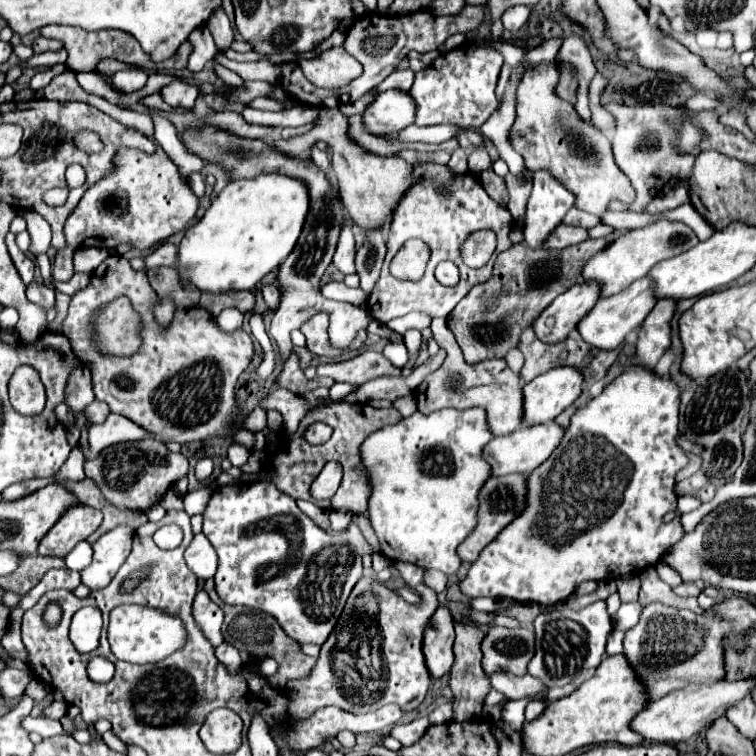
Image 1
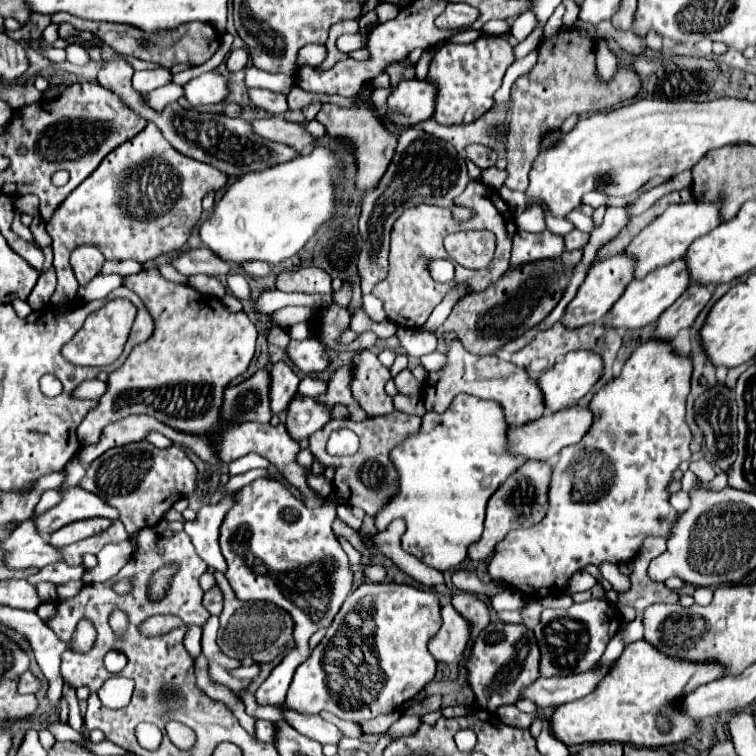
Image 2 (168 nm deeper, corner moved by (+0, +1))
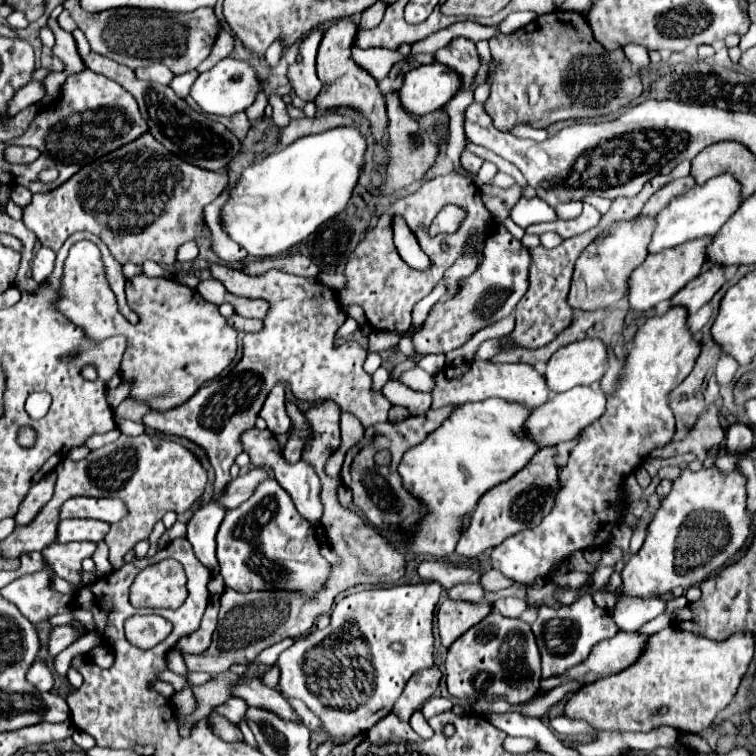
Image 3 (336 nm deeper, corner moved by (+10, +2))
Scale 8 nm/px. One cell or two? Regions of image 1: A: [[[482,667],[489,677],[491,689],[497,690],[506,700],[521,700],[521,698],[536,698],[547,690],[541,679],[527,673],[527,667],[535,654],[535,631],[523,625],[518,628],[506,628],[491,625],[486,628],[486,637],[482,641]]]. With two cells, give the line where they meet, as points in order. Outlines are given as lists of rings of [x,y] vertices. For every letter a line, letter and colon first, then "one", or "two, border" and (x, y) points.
A: two, border (527, 673), (518, 676), (501, 670), (489, 677)

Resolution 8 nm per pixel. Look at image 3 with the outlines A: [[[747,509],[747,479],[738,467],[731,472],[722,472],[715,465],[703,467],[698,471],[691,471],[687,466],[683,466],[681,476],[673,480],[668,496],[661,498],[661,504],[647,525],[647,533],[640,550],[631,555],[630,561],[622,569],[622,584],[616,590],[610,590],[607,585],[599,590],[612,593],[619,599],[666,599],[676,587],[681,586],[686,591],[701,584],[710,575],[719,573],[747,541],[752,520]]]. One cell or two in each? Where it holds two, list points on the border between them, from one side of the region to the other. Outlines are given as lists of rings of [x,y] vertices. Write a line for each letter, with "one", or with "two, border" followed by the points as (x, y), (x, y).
A: one

